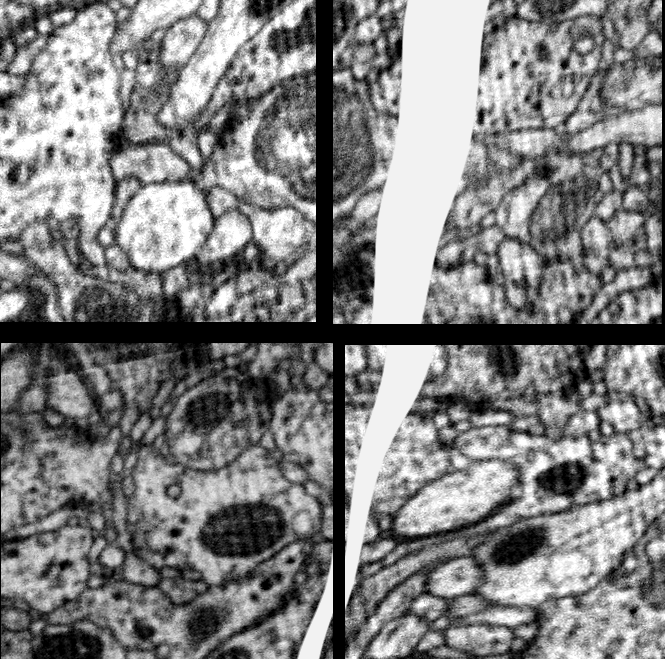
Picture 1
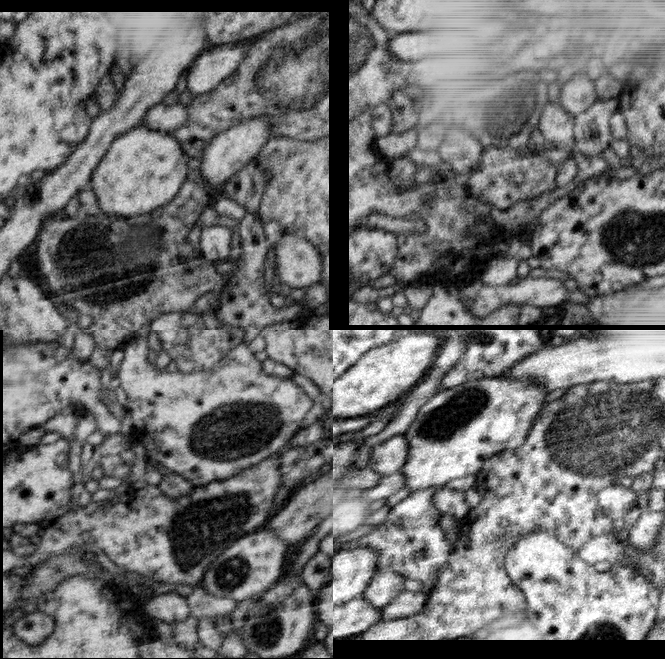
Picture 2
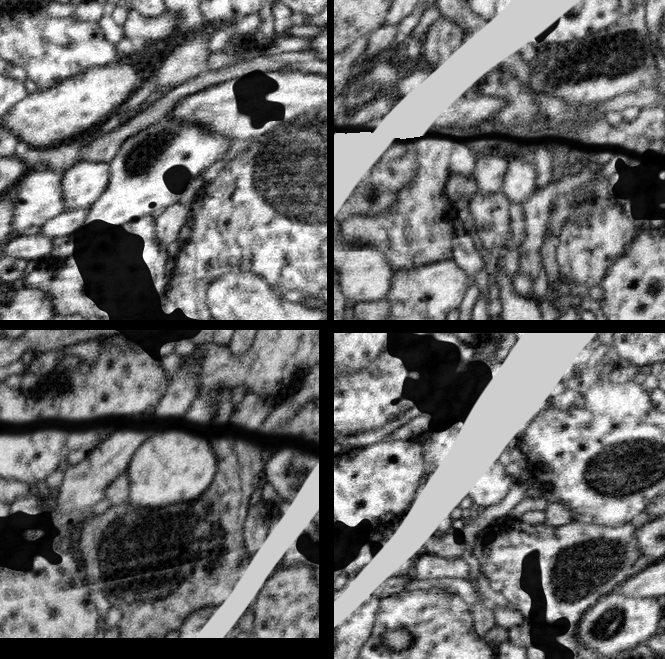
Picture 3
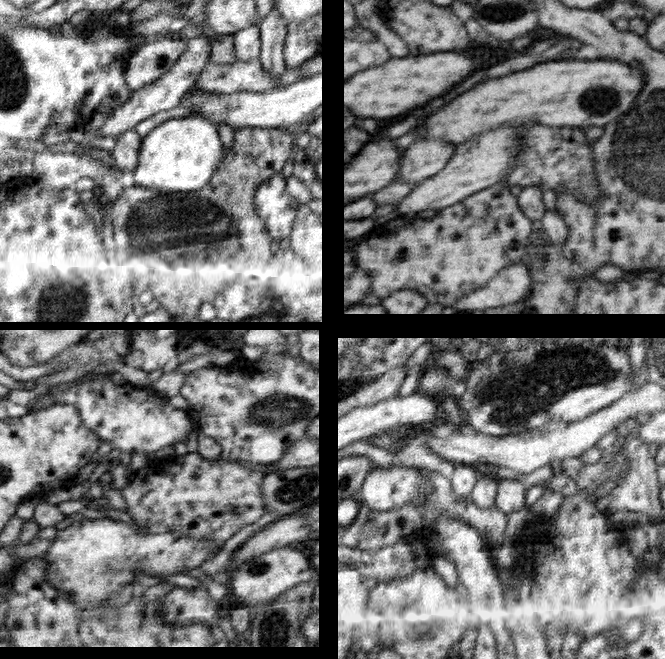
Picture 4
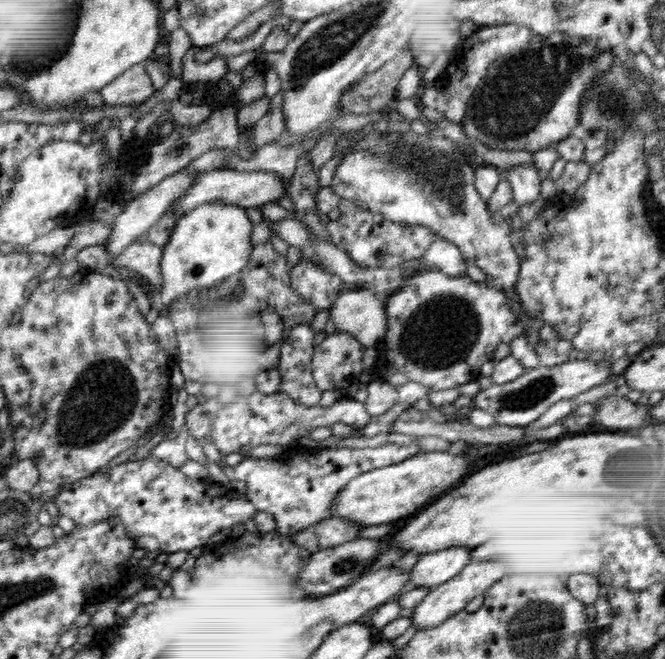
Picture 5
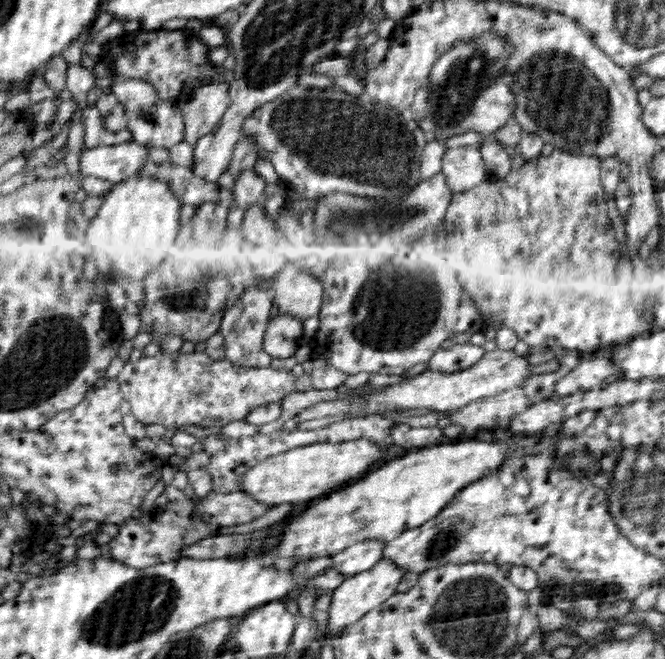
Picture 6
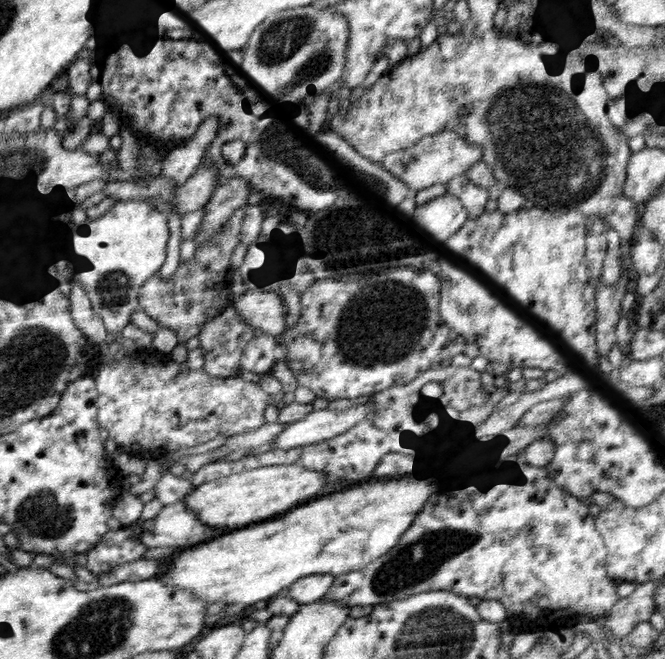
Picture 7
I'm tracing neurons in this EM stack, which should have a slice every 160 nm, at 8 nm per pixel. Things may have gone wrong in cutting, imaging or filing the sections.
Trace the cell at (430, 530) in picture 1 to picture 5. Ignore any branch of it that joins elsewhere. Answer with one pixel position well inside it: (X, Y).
(377, 497)

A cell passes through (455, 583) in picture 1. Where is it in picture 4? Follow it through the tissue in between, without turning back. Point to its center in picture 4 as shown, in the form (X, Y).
(426, 158)

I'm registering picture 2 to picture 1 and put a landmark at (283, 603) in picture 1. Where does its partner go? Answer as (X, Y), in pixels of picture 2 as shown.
(277, 505)

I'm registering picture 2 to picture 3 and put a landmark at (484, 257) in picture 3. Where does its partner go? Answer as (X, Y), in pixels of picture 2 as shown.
(416, 215)

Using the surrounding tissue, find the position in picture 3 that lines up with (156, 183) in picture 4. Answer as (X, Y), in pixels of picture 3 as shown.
(131, 508)

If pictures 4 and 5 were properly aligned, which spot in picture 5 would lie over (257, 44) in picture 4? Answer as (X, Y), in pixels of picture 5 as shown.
(286, 116)

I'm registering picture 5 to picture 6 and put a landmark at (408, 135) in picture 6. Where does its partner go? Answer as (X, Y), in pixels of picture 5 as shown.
(459, 156)

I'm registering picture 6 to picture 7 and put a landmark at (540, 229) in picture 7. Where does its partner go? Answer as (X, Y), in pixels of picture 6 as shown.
(556, 179)

